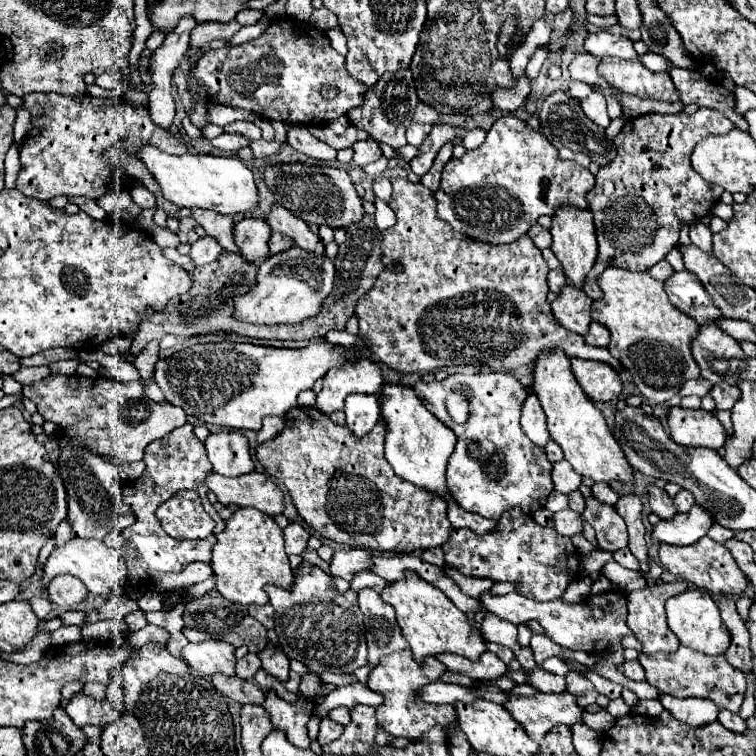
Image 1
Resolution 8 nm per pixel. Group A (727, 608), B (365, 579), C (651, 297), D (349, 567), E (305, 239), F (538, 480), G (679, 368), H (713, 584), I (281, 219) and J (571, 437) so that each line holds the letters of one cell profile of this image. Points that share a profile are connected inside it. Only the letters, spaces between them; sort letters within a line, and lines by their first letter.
A
B
C G
D
E I
F
H
J

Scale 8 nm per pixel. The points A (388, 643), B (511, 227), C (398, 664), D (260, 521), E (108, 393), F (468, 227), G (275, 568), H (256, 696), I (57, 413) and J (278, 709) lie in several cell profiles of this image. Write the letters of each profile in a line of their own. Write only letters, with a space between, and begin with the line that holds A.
A
B F
C
D G
E I
H
J

